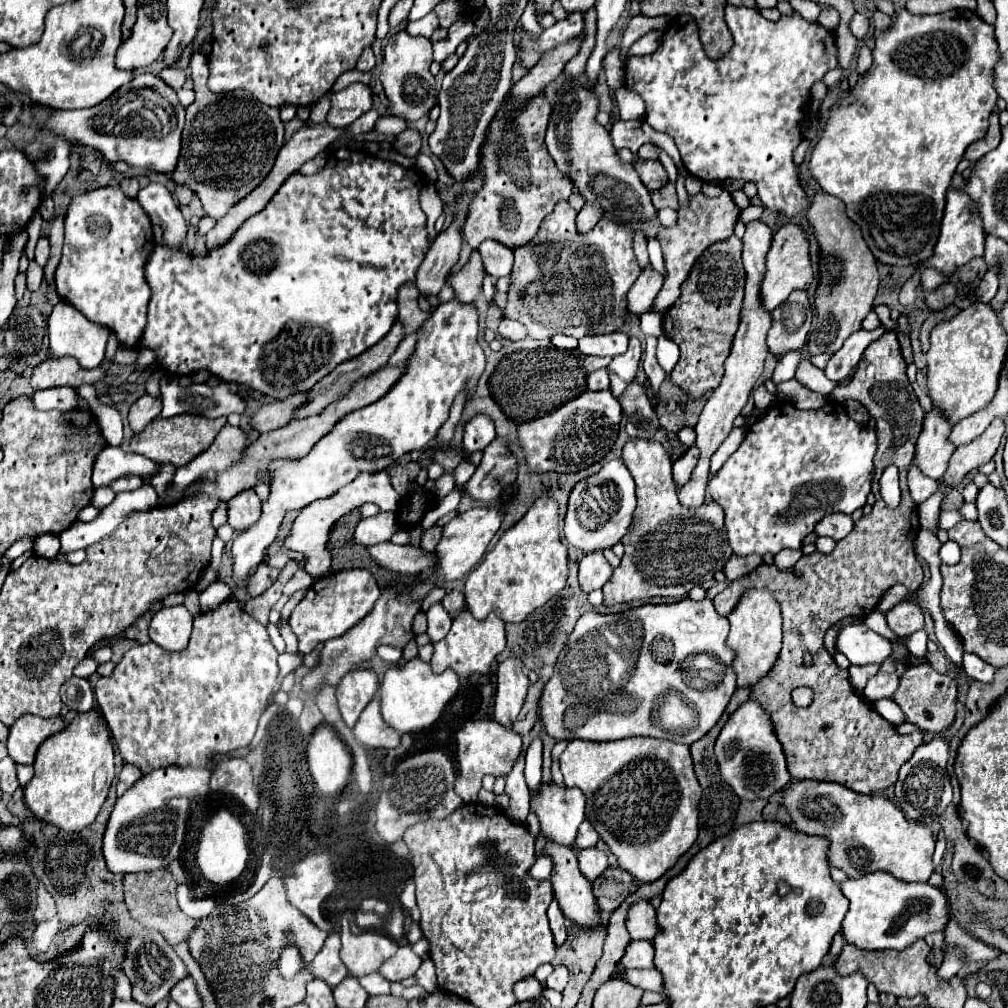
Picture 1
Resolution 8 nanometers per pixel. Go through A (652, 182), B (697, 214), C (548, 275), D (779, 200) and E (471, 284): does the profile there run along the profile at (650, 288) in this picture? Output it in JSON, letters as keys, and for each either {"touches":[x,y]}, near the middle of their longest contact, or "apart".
{"A":"apart","B":{"touches":[659,291]},"C":{"touches":[629,290]},"D":"apart","E":"apart"}

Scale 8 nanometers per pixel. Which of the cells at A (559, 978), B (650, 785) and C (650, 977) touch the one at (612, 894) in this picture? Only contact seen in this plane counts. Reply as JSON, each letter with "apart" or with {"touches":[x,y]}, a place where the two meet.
{"A":"apart","B":{"touches":[625,870]},"C":"apart"}

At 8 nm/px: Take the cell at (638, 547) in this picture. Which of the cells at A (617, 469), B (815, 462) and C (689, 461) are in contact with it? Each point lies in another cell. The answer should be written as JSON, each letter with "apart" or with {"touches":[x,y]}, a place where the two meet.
{"A":{"touches":[634,493]},"B":{"touches":[724,524]},"C":{"touches":[673,477]}}

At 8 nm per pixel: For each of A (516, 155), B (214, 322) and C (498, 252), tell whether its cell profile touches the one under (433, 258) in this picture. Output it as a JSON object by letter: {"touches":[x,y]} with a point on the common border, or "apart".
{"A":{"touches":[465,219]},"B":{"touches":[421,261]},"C":"apart"}

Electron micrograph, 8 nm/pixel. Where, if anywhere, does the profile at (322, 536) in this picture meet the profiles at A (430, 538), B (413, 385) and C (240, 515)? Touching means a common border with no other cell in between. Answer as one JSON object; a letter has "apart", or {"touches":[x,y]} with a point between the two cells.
{"A":"apart","B":{"touches":[342,486]},"C":"apart"}

